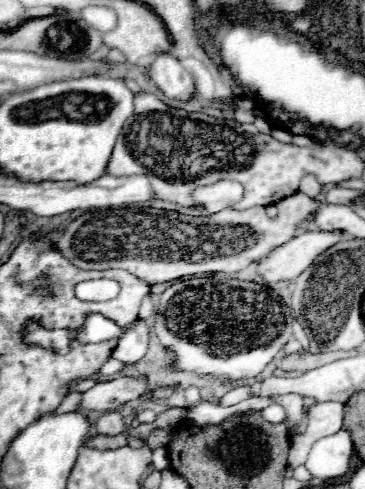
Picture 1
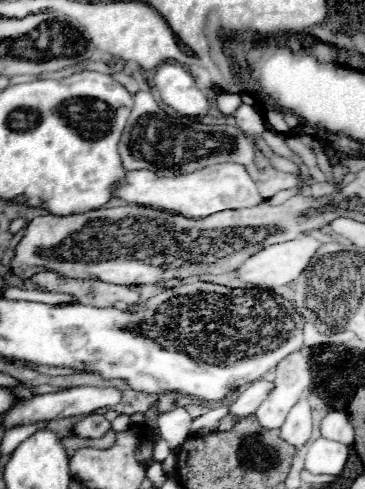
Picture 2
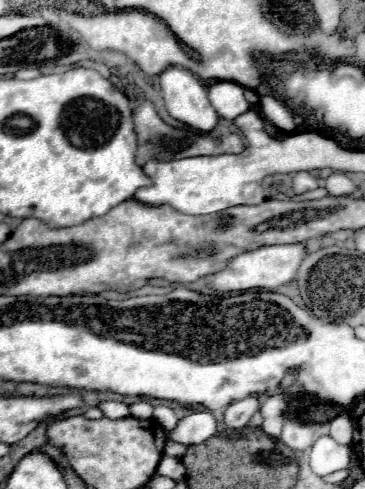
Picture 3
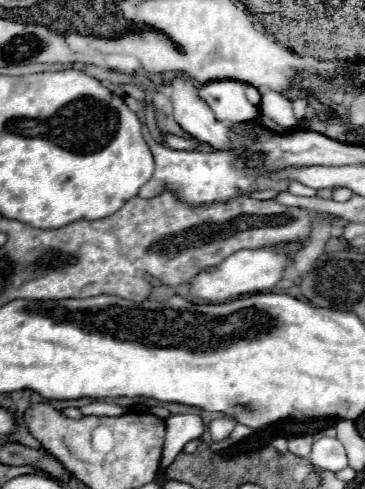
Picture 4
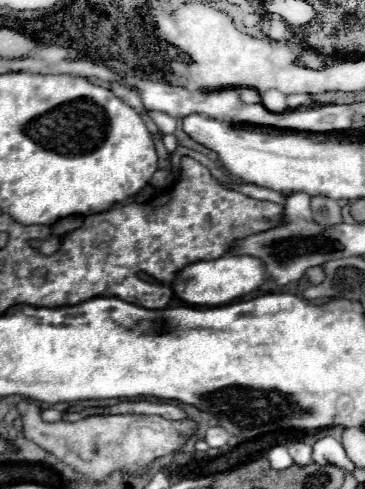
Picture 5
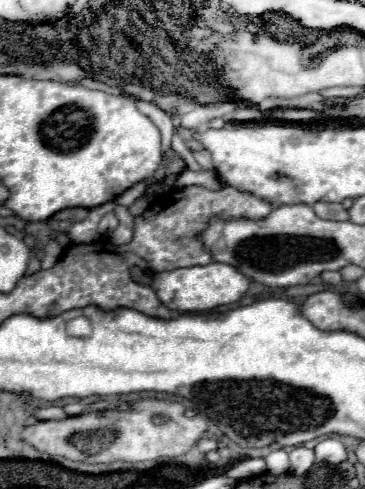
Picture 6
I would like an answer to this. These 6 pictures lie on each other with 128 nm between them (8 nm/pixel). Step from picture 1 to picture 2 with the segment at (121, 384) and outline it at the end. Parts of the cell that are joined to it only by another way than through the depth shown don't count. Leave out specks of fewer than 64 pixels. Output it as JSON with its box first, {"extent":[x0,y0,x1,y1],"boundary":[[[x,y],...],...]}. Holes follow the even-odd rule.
{"extent":[2,386,122,428],"boundary":[[[80,386],[80,388],[70,388],[64,392],[52,392],[52,394],[40,394],[40,396],[32,396],[30,400],[22,400],[20,404],[16,404],[16,408],[12,408],[2,422],[12,428],[18,424],[28,424],[28,422],[38,422],[38,420],[56,420],[56,418],[64,418],[64,416],[80,416],[80,414],[94,414],[98,410],[104,408],[112,408],[120,402],[122,392],[118,388],[96,388],[96,386]]]}

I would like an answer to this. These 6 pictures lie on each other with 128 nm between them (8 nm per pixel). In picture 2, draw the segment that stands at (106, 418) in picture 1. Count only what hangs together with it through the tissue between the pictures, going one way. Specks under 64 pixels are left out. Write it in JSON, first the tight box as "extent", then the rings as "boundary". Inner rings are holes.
{"extent":[76,414,106,438],"boundary":[[[88,414],[76,424],[78,436],[92,436],[100,438],[106,434],[106,418],[102,414]]]}

